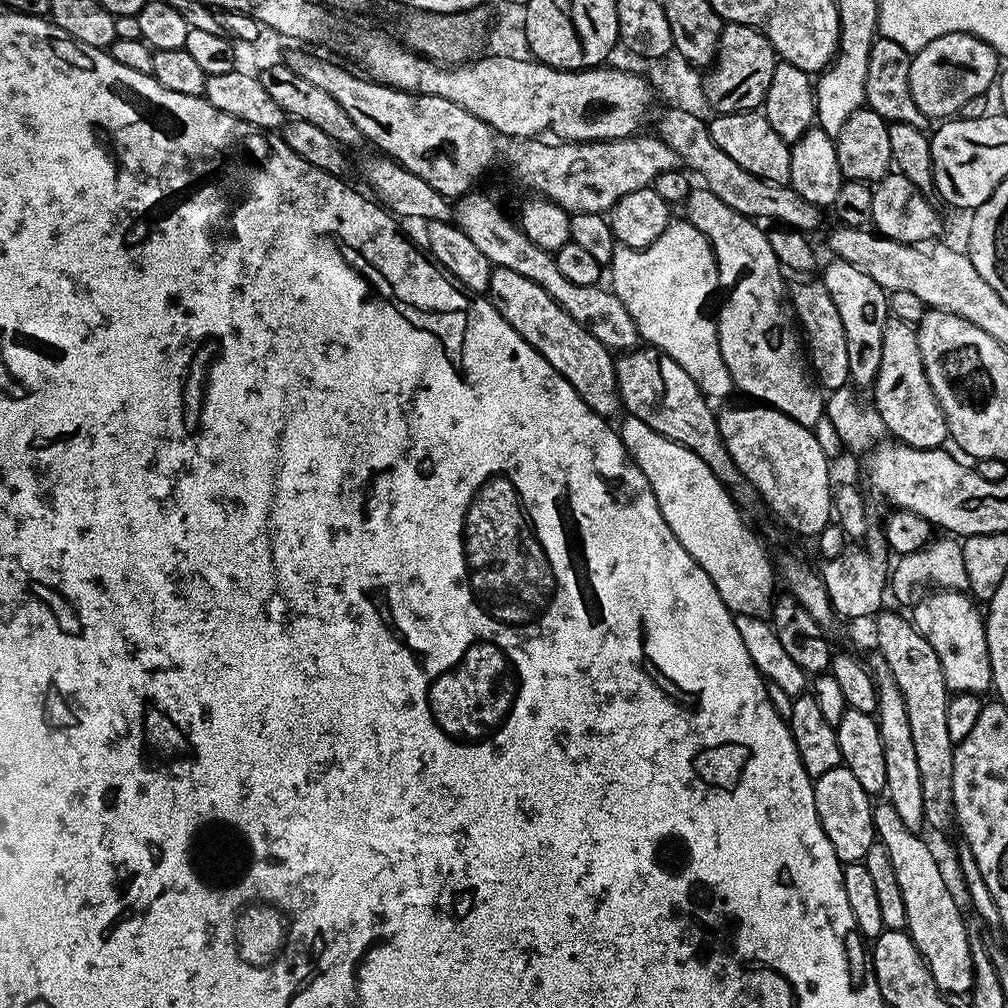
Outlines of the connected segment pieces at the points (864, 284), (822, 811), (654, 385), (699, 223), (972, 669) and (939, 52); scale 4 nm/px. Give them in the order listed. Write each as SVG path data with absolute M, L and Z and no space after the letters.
M829 259L822 283L838 306L842 330L846 330L846 354L850 354L850 381L857 389L871 389L876 383L878 366L882 362L882 334L890 319L890 296L866 274L846 260Z
M843 766L815 777L812 789L820 825L826 838L830 838L830 846L834 846L834 854L840 859L841 865L863 861L870 846L878 840L872 821L873 797L862 790L858 778L854 778L854 774Z
M640 346L617 355L614 363L620 402L627 415L642 418L642 422L646 422L646 426L650 426L658 434L676 440L694 454L698 454L698 458L702 458L702 462L710 466L718 482L722 482L731 492L737 505L757 503L756 487L740 473L726 450L716 425L717 413L714 408L712 412L713 405L701 392L694 378L690 378L690 374L686 374L686 370L682 370L682 366L674 362L674 358L670 358L665 352L659 352L654 347Z
M693 187L686 201L686 218L698 230L704 232L704 237L712 243L712 253L716 255L716 274L721 285L732 288L724 305L718 311L718 327L720 330L720 349L722 358L732 375L732 383L737 389L745 392L745 397L769 408L777 408L785 412L791 420L796 420L802 426L815 429L816 423L825 415L826 396L818 387L809 365L806 363L806 352L802 347L802 336L794 319L790 292L784 288L784 276L778 257L771 249L768 233L751 216L738 214L738 210L730 210L722 198L718 198L708 188Z
M955 588L928 590L913 606L910 619L916 629L934 646L949 693L984 694L992 688L992 663L988 649L988 629L985 617L976 607L977 601L967 591Z
M951 32L942 38L934 38L934 42L927 44L920 52L915 53L910 66L910 92L918 110L929 118L952 118L957 115L959 108L970 98L978 98L985 95L997 83L998 73L1002 68L1001 57L989 44L982 42L977 36L971 36L965 32Z

